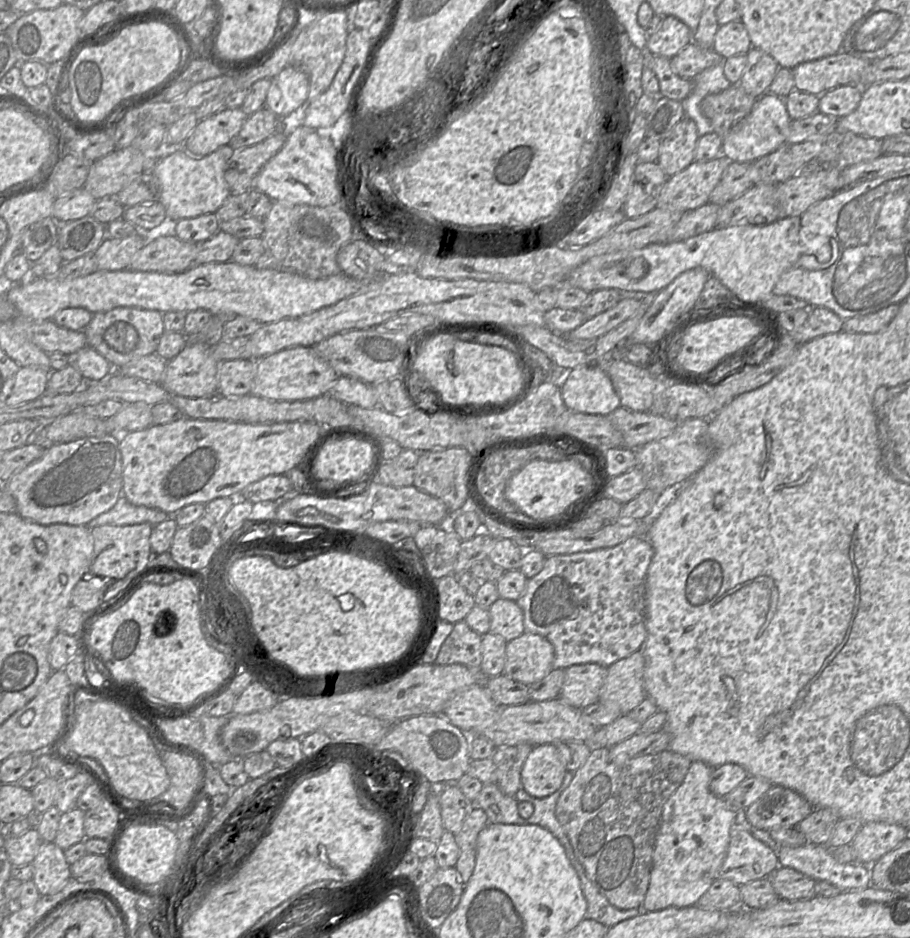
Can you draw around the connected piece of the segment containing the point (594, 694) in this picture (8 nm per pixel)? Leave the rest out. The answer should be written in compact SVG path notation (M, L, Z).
M595 663L570 666L565 669L559 698L573 708L586 708L599 701L606 675L607 668Z

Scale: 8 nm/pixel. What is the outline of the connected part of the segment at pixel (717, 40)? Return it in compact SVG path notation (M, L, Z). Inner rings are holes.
M741 20L719 26L715 34L713 49L723 59L747 54L751 48L750 37Z

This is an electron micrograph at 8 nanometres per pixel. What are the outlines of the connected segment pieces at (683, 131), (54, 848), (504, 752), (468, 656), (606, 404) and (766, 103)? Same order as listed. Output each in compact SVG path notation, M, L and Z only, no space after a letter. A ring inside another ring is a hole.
M684 116L660 142L657 163L669 178L692 164L698 139L695 122Z
M42 842L32 861L33 878L40 895L59 892L70 879L69 864L64 850L54 842Z
M517 744L495 749L491 760L496 769L496 784L507 796L514 797L523 787L521 770L532 748L529 744Z
M462 620L453 624L453 630L442 644L435 664L462 664L468 668L480 668L481 660L481 636Z
M582 365L568 371L561 382L567 409L608 416L621 406L620 397L601 365Z
M767 92L757 99L751 112L737 123L722 139L722 155L731 162L754 163L787 143L791 121L792 119L787 112L784 99Z

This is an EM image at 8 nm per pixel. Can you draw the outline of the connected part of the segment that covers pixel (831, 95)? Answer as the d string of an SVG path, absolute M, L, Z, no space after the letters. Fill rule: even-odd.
M843 85L829 90L819 97L818 112L841 118L852 113L859 105L862 88L858 85Z

